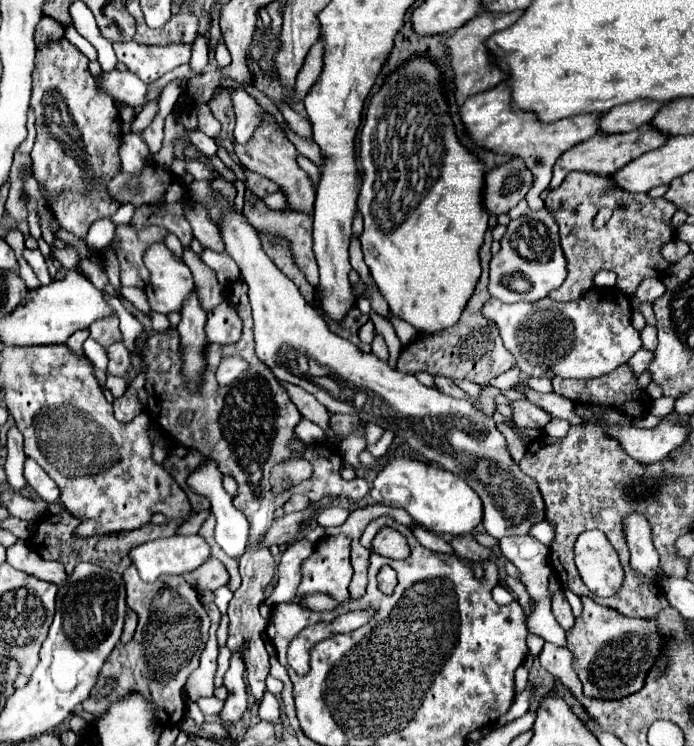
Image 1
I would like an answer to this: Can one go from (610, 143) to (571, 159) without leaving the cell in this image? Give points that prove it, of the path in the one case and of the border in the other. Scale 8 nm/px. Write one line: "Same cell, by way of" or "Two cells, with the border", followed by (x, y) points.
Same cell, by way of (591, 155)

